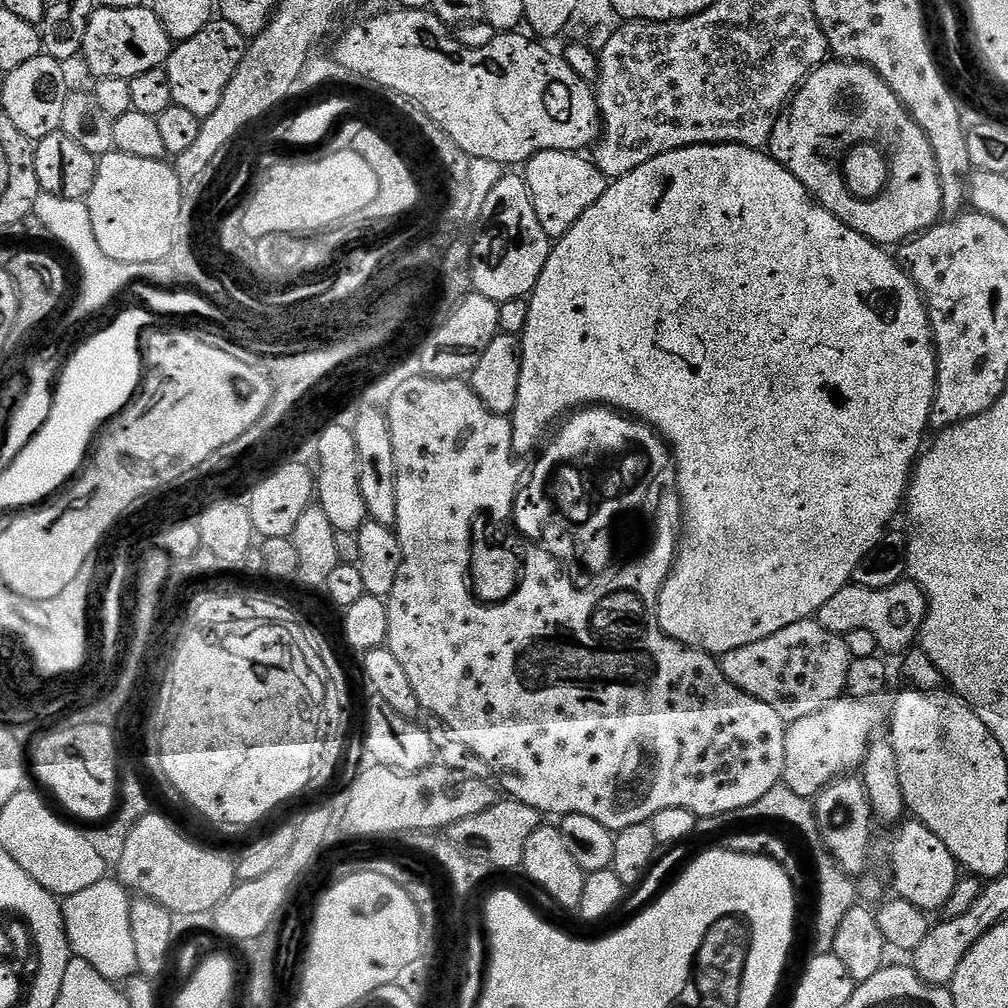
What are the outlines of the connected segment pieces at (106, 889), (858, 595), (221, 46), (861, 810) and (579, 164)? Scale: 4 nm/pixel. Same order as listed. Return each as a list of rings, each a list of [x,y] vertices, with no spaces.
[[[116,878],[94,882],[94,886],[81,890],[79,894],[65,896],[62,900],[64,929],[71,955],[75,959],[90,962],[90,966],[94,966],[102,978],[113,982],[131,980],[140,967],[130,928],[132,903],[129,889]]]
[[[903,578],[896,584],[885,589],[866,589],[862,585],[851,583],[848,587],[838,590],[826,606],[818,613],[818,619],[826,630],[845,636],[847,632],[866,630],[878,638],[880,652],[908,652],[919,641],[920,631],[928,617],[928,600],[924,591],[916,585],[915,580]]]
[[[214,18],[194,38],[179,41],[168,55],[168,77],[170,78],[170,94],[173,104],[190,110],[190,114],[198,114],[203,121],[214,110],[218,110],[218,102],[222,102],[222,94],[226,94],[226,86],[230,86],[230,78],[238,70],[244,57],[246,38],[238,30],[238,26],[229,20]]]
[[[841,778],[833,784],[827,784],[815,797],[814,807],[823,847],[828,849],[843,872],[853,878],[863,877],[866,872],[864,863],[868,860],[868,843],[872,840],[872,828],[868,820],[873,819],[872,807],[864,793],[863,779]]]
[[[550,150],[539,152],[523,165],[522,175],[534,202],[534,214],[538,214],[538,222],[542,222],[542,230],[546,230],[550,238],[565,236],[574,222],[578,222],[578,218],[582,218],[582,214],[586,214],[586,210],[590,210],[590,206],[594,206],[608,189],[608,177],[602,175],[595,163],[586,157],[578,152]]]

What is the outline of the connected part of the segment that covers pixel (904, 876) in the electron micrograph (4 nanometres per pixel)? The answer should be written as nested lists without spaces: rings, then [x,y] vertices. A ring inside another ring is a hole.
[[[901,823],[892,840],[892,884],[896,887],[895,895],[906,902],[914,902],[914,906],[923,912],[939,913],[946,906],[950,894],[954,894],[958,865],[938,834],[922,823],[911,823]]]

